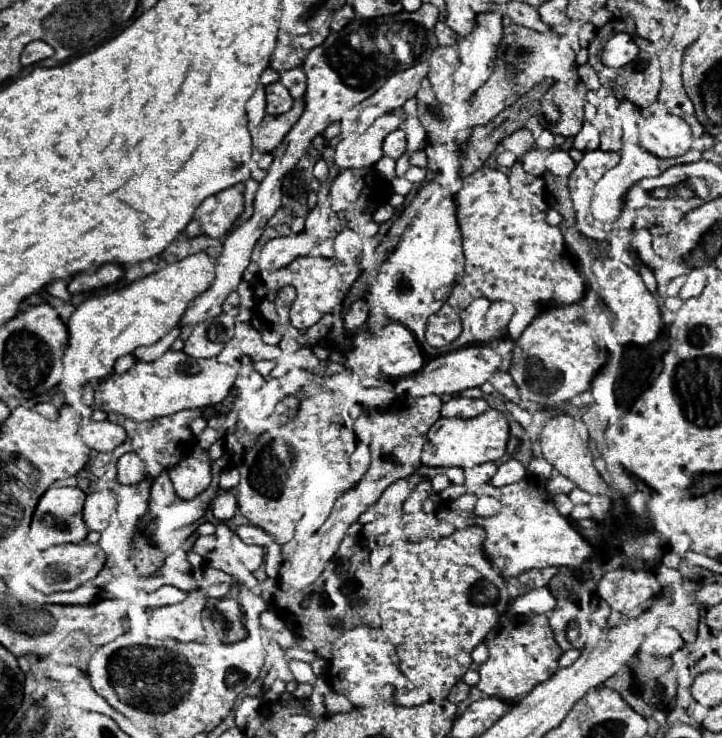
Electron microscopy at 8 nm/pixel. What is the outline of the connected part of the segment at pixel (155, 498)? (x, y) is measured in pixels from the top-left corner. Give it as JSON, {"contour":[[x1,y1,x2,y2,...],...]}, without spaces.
{"contour":[[163,471,161,475,151,479,149,495,155,505,169,505,175,501,175,489,173,489,173,483,171,483,167,471]]}

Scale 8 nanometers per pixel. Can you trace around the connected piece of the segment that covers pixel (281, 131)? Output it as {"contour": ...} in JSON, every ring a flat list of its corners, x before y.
{"contour":[[295,101,293,109,285,115,267,115,259,127,253,129,255,135,255,149,257,151,273,151,287,131,297,123,297,119,303,113,303,101]]}

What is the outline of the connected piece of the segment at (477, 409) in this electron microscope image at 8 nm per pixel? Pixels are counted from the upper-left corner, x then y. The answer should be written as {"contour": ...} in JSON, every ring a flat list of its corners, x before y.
{"contour":[[463,395,453,397,443,405,441,415,443,417,477,417,489,409,489,403,485,399,469,399]]}

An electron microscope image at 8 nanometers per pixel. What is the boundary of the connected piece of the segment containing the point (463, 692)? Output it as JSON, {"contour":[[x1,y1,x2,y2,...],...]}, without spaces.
{"contour":[[459,681,453,689,451,689,451,693,449,693,449,701,451,703,461,703,465,697,467,697,467,691,469,691,469,687,463,683,463,681]]}

